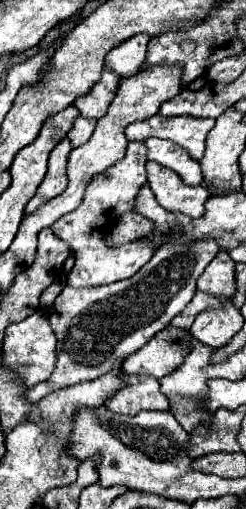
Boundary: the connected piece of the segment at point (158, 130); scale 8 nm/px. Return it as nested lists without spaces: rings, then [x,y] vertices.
[[[158,114],[140,122],[134,122],[128,126],[126,136],[128,140],[146,140],[148,136],[172,140],[178,146],[186,148],[188,154],[194,160],[200,160],[204,156],[206,148],[206,136],[212,130],[214,120],[202,120],[202,118],[188,118],[188,116],[176,116],[176,118],[160,118]]]

